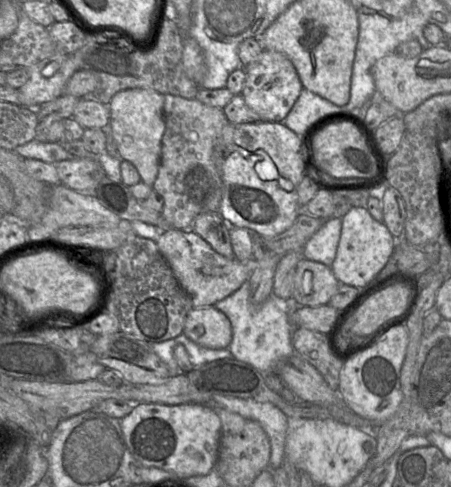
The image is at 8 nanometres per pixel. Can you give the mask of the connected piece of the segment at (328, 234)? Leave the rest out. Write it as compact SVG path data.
M330 218L305 243L303 257L331 267L341 236L342 218Z

